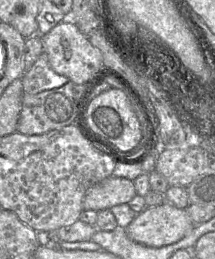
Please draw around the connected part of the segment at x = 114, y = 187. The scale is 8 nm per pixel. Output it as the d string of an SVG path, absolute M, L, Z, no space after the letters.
M111 175L87 190L83 210L100 211L119 204L128 204L136 194L132 180Z

